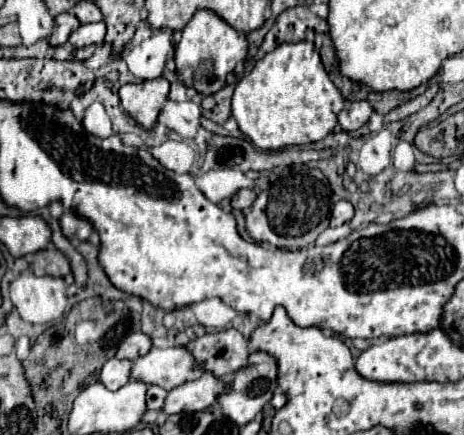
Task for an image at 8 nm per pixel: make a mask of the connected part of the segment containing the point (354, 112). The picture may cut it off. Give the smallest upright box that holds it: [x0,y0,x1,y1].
[338,101,374,131]

